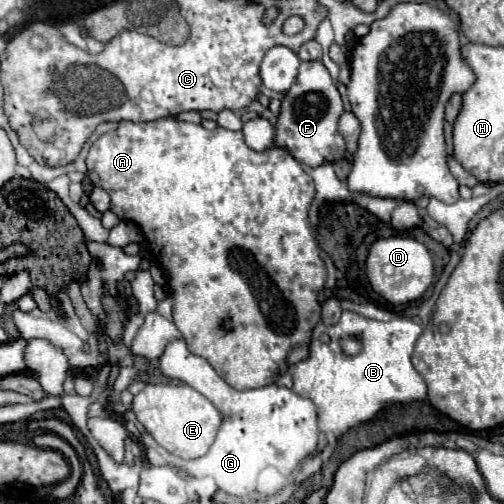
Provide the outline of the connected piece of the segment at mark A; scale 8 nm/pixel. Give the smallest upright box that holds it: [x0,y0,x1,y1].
[87,119,327,389]

